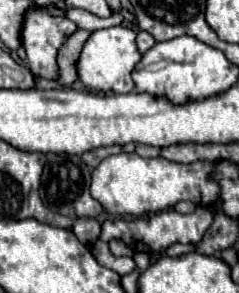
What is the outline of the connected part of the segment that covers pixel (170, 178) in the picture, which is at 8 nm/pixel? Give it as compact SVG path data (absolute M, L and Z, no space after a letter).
M120 152L104 158L92 170L90 194L96 198L108 214L116 216L140 216L146 212L156 212L172 208L180 200L190 200L198 206L212 206L218 198L218 184L214 184L208 174L214 170L212 162L178 164L166 158L142 158L136 152Z

